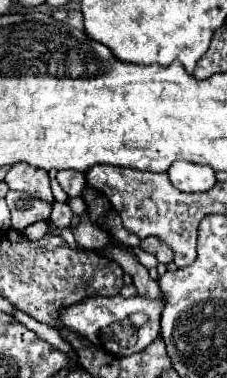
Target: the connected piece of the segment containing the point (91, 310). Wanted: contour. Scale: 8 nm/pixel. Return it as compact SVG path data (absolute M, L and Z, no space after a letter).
M121 295L115 297L85 297L77 305L67 309L59 309L59 323L89 339L95 347L111 353L111 355L133 355L145 349L151 341L159 337L159 317L163 311L163 297L159 301L151 301L147 297L129 297L123 299Z

